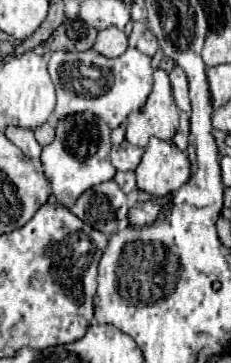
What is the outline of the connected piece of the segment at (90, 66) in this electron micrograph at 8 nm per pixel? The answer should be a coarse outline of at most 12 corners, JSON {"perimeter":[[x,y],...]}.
{"perimeter":[[128,47],[48,53],[56,119],[124,127],[152,91],[150,57]]}

